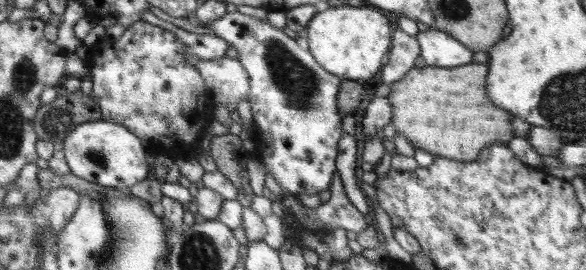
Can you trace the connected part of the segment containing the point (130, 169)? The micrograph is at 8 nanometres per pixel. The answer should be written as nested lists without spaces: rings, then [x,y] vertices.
[[[109,120],[88,121],[77,125],[63,141],[62,152],[69,170],[79,178],[96,185],[128,190],[149,175],[147,153],[140,136],[124,124]]]

